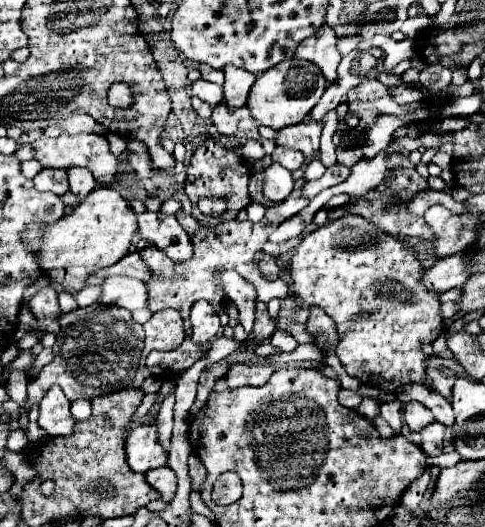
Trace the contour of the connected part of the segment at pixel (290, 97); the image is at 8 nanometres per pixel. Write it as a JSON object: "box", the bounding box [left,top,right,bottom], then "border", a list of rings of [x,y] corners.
{"box":[248,60,326,130],"border":[[[284,60],[282,64],[276,64],[274,68],[260,74],[254,82],[254,88],[248,96],[248,108],[252,116],[262,124],[270,126],[274,130],[280,130],[284,126],[300,124],[304,116],[318,104],[326,90],[326,78],[322,76],[320,68],[316,64],[310,64],[308,60]]]}

